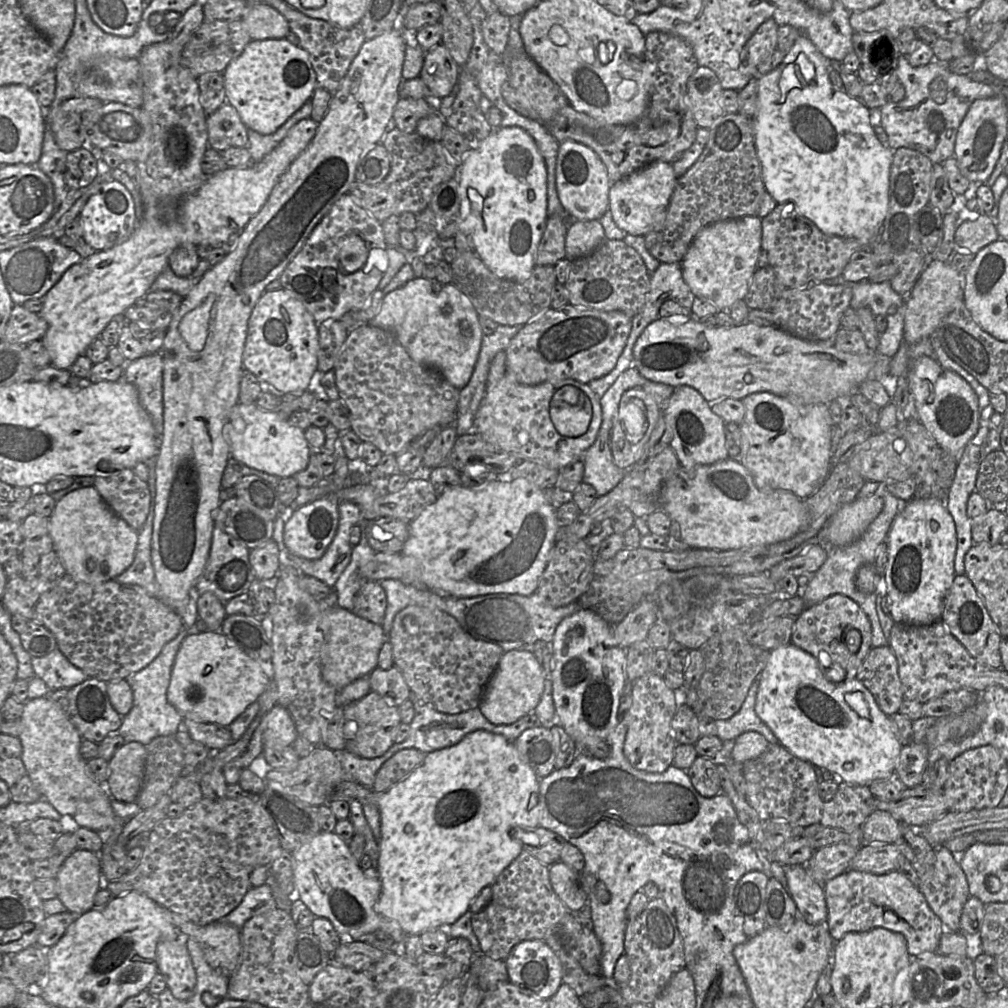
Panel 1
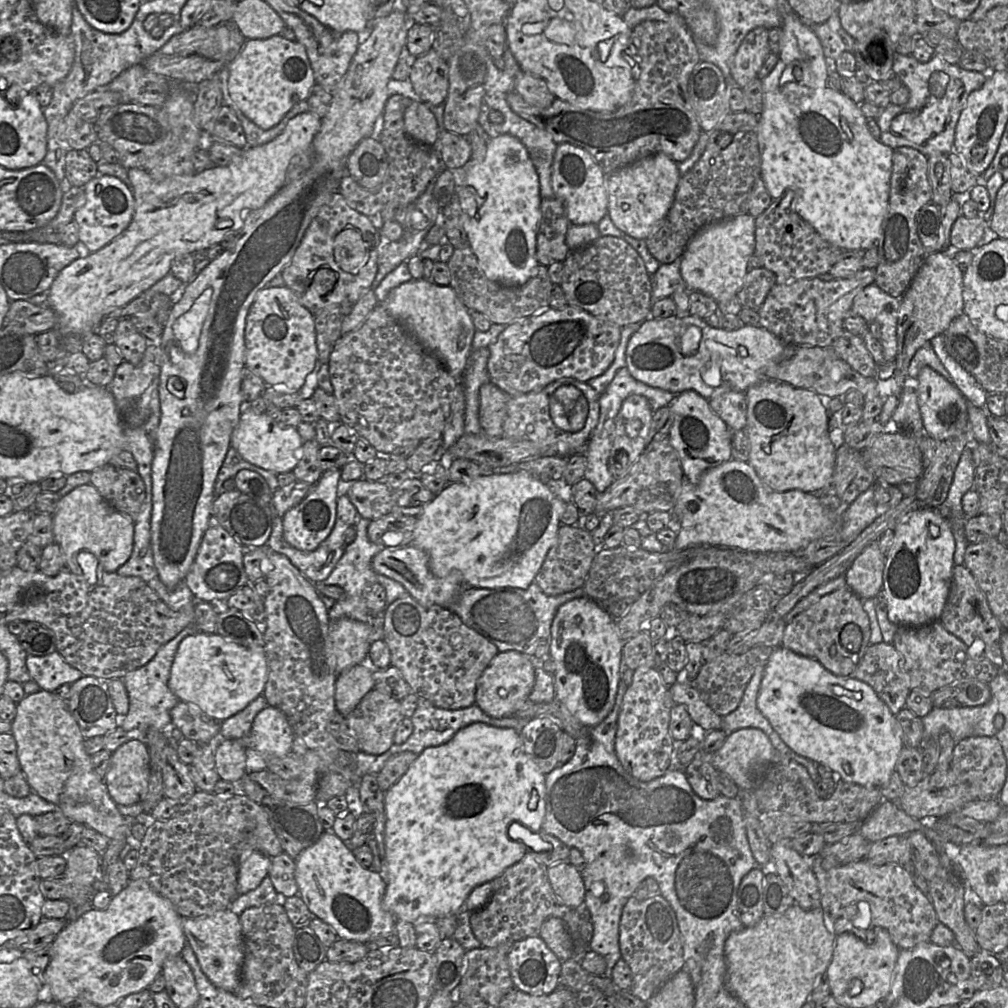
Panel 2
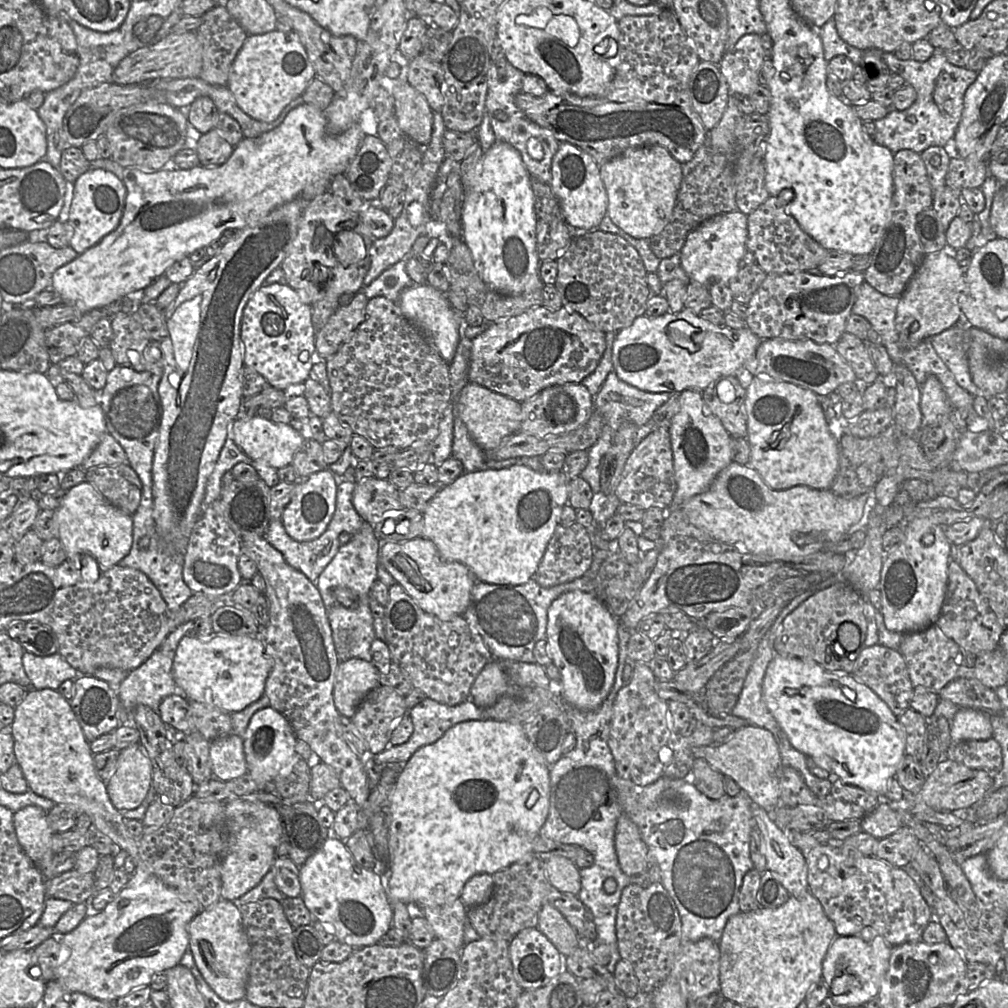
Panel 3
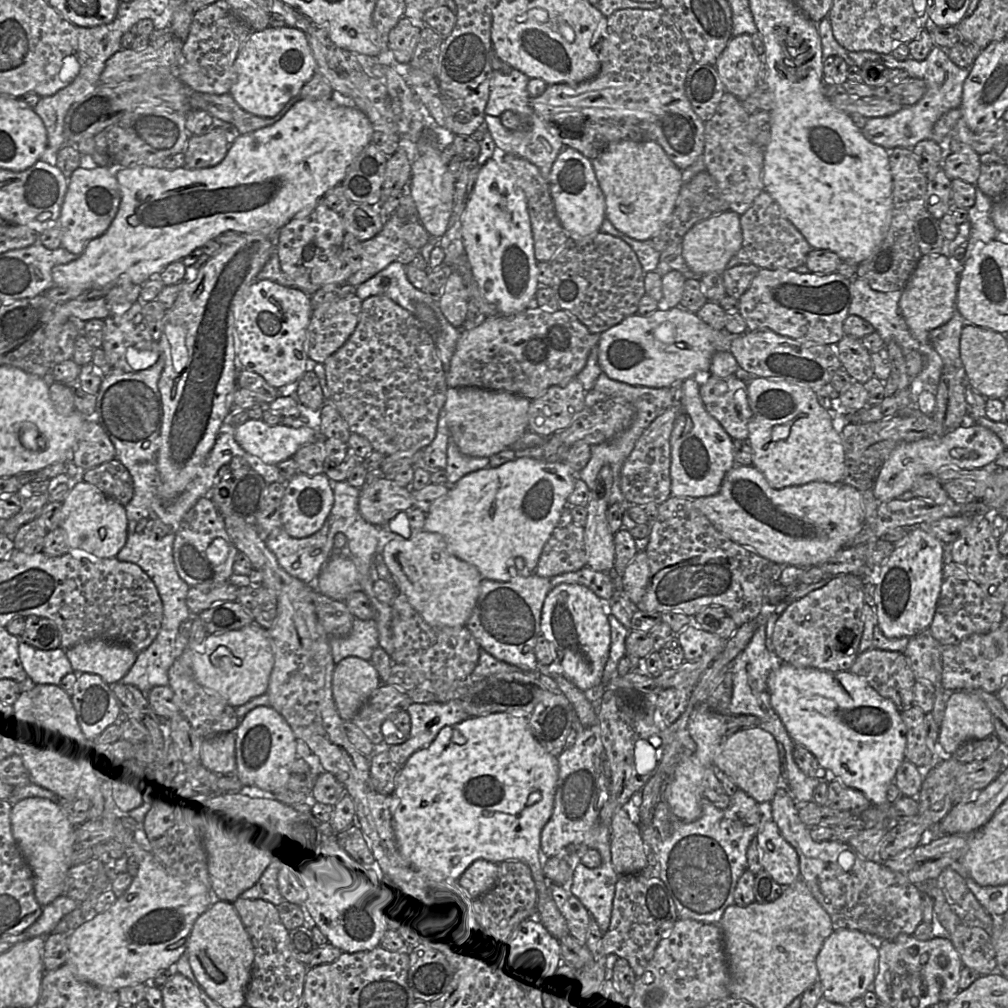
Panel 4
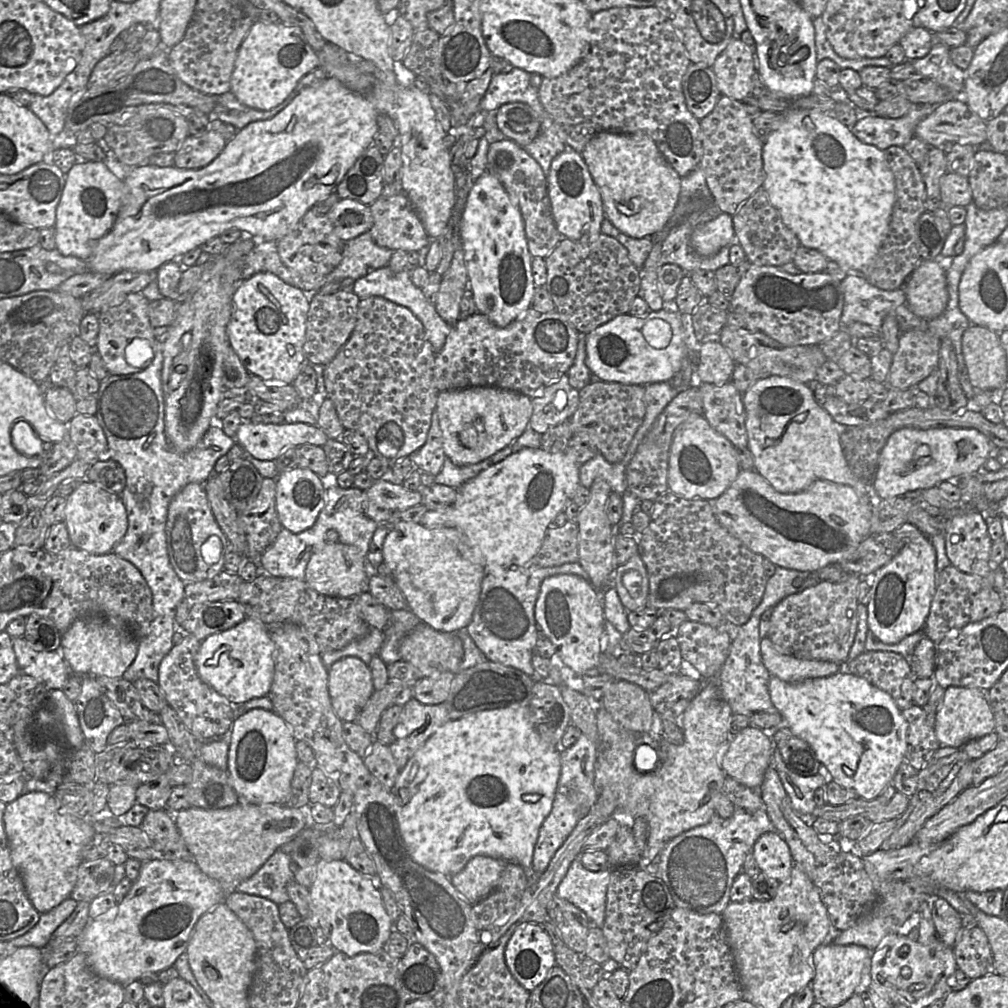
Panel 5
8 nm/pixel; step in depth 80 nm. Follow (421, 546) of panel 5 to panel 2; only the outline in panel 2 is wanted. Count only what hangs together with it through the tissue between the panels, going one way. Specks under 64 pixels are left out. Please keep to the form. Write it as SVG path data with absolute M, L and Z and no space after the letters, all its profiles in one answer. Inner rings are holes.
M407 545L402 548L382 548L372 559L372 568L377 574L387 576L400 584L422 606L437 605L449 608L466 587L460 571L452 571L443 578L434 576L428 565L426 553L415 547Z

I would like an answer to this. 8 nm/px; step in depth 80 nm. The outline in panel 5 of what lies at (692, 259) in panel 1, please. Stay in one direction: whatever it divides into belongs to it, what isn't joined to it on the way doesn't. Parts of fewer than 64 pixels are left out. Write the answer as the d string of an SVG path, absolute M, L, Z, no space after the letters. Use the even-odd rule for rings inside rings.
M722 212L716 218L698 225L691 234L690 244L700 256L713 256L736 240L733 216Z

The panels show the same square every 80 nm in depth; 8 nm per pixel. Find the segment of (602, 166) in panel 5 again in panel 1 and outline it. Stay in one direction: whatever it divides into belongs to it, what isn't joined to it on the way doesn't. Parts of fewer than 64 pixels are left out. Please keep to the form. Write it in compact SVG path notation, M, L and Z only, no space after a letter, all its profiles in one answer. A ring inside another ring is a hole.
M654 161L612 183L609 192L609 210L615 224L632 236L646 236L653 231L666 216L677 179L672 163Z

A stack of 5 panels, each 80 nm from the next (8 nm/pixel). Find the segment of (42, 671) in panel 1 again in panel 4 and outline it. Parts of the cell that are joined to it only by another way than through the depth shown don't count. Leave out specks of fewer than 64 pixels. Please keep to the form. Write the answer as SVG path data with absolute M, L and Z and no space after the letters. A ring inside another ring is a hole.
M20 641L18 651L25 672L36 685L59 686L64 676L74 672L66 651L61 647L44 651Z

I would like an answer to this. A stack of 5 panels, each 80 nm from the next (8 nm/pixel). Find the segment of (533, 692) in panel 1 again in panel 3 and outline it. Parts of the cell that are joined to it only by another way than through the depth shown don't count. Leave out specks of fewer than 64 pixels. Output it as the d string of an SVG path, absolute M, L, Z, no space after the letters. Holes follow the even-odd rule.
M495 659L489 662L471 687L469 699L481 709L494 705L509 686L509 678L500 662Z

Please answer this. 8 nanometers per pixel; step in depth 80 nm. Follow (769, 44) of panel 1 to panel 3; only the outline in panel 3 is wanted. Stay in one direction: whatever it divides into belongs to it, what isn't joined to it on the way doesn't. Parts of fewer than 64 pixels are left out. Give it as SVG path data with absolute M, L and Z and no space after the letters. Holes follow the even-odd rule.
M758 34L743 35L734 47L725 52L718 67L731 93L749 96L758 86L758 76L765 60Z

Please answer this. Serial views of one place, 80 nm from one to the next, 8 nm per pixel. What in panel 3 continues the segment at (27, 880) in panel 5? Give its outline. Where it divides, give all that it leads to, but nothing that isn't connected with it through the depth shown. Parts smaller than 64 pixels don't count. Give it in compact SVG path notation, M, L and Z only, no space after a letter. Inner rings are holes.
M27 806L14 813L14 827L23 851L44 878L53 878L51 843L55 832L49 825L47 812L38 806Z

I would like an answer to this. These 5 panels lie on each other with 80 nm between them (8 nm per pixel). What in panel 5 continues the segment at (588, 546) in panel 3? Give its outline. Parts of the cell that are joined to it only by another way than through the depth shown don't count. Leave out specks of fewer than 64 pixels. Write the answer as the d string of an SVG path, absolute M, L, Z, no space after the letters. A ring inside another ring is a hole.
M569 520L561 527L548 528L533 564L546 568L578 562L578 534L578 525Z

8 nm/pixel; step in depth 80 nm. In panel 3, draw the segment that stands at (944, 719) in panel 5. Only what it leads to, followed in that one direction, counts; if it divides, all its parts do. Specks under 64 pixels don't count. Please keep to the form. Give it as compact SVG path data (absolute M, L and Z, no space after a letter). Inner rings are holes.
M960 708L950 722L952 745L969 740L988 740L992 734L990 716L975 709Z

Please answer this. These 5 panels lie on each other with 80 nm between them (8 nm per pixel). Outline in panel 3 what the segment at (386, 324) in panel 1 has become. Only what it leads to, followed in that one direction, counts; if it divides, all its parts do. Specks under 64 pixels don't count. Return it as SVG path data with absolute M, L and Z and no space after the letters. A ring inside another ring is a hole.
M427 282L404 289L397 304L402 314L427 335L443 360L450 364L459 344L461 318L464 318L464 314L456 312L449 303L447 295Z

